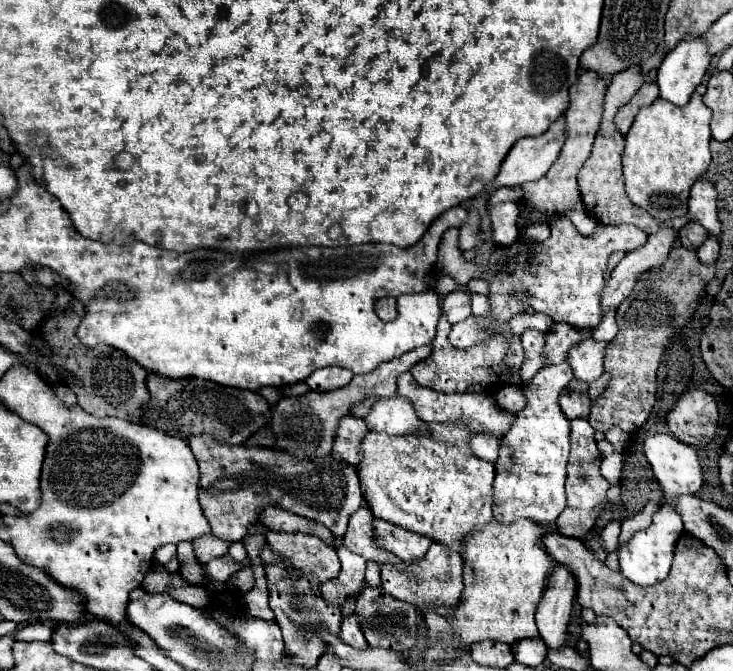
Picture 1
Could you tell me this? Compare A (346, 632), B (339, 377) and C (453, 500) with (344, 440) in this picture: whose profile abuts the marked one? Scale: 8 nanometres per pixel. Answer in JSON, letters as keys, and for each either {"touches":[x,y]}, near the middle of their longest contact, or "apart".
{"A":"apart","B":"apart","C":{"touches":[360,450]}}

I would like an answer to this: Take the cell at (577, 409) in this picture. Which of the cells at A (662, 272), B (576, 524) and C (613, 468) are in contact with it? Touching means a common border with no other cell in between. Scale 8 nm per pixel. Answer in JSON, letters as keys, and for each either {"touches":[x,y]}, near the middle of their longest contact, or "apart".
{"A":{"touches":[589,410]},"B":{"touches":[578,417]},"C":"apart"}

